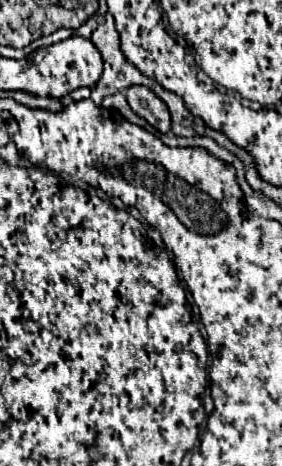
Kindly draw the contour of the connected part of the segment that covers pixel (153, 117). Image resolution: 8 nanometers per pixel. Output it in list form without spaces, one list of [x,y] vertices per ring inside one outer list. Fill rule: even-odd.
[[[130,88],[126,92],[126,100],[130,104],[130,108],[144,118],[148,124],[152,124],[158,132],[166,134],[170,130],[170,112],[166,108],[166,104],[162,104],[162,100],[158,100],[158,96],[154,96],[154,92],[150,92],[148,88]]]

